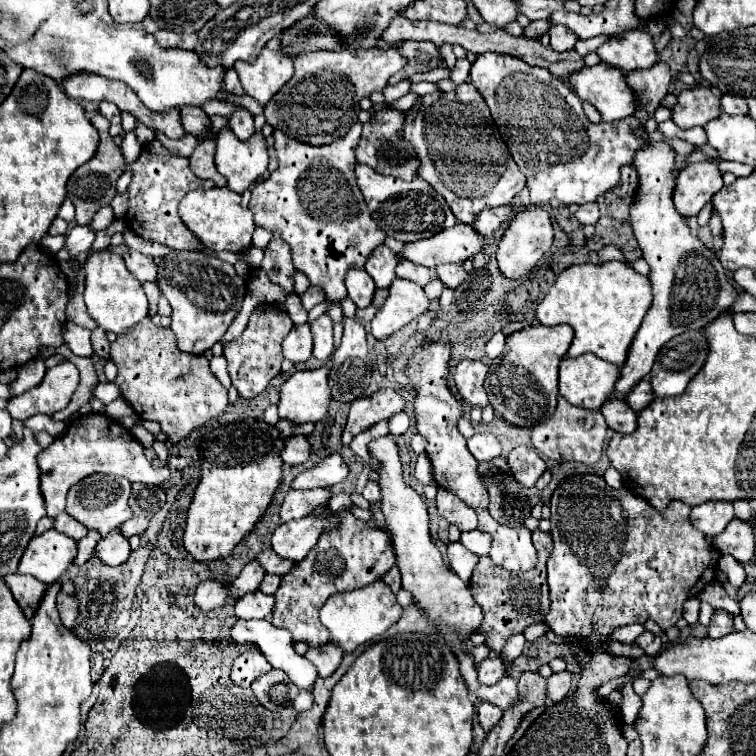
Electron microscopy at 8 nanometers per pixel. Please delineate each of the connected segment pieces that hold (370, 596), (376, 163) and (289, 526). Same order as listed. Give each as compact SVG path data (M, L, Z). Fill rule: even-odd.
M376 580L360 590L332 594L320 610L320 622L328 628L330 642L334 642L344 652L354 652L358 646L376 640L392 624L396 624L400 616L402 616L402 608L396 602L396 596L382 580Z
M384 104L382 110L374 112L372 120L364 124L360 144L356 146L356 162L368 164L376 172L380 172L380 174L398 176L402 180L414 180L414 178L418 178L420 160L418 160L416 152L414 152L412 144L402 136L404 118L406 118L406 112L400 112L400 110L392 108L390 104ZM410 148L412 148L412 154L410 154Z
M326 508L326 516L306 516L300 520L280 524L272 534L272 550L278 556L290 560L304 560L306 554L316 546L324 530L334 530L340 526L340 518Z

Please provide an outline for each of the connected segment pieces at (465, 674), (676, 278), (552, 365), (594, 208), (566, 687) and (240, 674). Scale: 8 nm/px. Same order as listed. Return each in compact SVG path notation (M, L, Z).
M392 436L374 438L368 442L368 452L372 458L380 462L380 468L376 470L380 474L378 486L382 492L382 512L386 516L386 528L392 534L392 544L396 552L396 564L402 572L402 588L412 594L412 600L416 606L426 614L430 622L436 624L438 632L444 636L448 646L454 650L454 654L460 660L460 674L466 680L468 690L478 696L480 700L492 702L498 708L508 708L512 700L516 700L516 680L510 676L504 676L492 686L484 686L478 682L478 672L474 666L474 658L468 648L470 634L482 624L482 608L476 604L476 600L470 594L470 586L462 582L446 564L444 558L430 538L428 530L428 510L426 502L420 494L416 494L408 484L402 480L402 462L400 462L400 450L398 444L392 440Z
M650 142L636 150L632 166L638 172L638 190L630 204L630 224L634 236L644 252L644 260L650 264L650 282L654 302L642 320L642 326L632 342L626 364L620 370L614 396L624 396L636 382L640 382L652 368L656 352L676 334L688 330L702 330L716 320L720 312L730 310L736 300L736 288L728 282L724 266L718 256L706 248L688 228L686 220L676 212L672 204L672 192L676 180L672 176L676 166L676 152L668 142Z
M528 326L512 332L506 338L504 352L492 362L484 388L490 398L490 406L502 414L502 418L514 426L532 428L540 418L554 412L558 400L558 364L570 348L572 328L562 326Z
M588 202L588 204L580 206L580 208L578 208L578 212L576 212L576 218L580 220L580 224L582 224L582 226L586 226L586 224L596 224L596 222L598 222L598 218L600 218L598 204L596 204L596 202Z
M566 670L560 672L560 674L552 674L552 676L548 678L546 706L562 700L564 696L568 696L568 692L570 692L570 682L572 682L572 674L566 672Z
M258 648L242 652L234 662L230 670L230 680L240 688L250 688L250 684L260 678L262 674L270 672L272 666L264 658L264 654Z

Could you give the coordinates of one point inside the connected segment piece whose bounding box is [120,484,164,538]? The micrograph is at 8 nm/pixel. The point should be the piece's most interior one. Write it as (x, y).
(145, 501)

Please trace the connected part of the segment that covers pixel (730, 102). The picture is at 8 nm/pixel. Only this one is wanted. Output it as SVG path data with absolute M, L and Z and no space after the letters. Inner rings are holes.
M724 94L722 96L722 110L726 114L748 114L748 104L744 98L740 96L730 96L730 94Z

